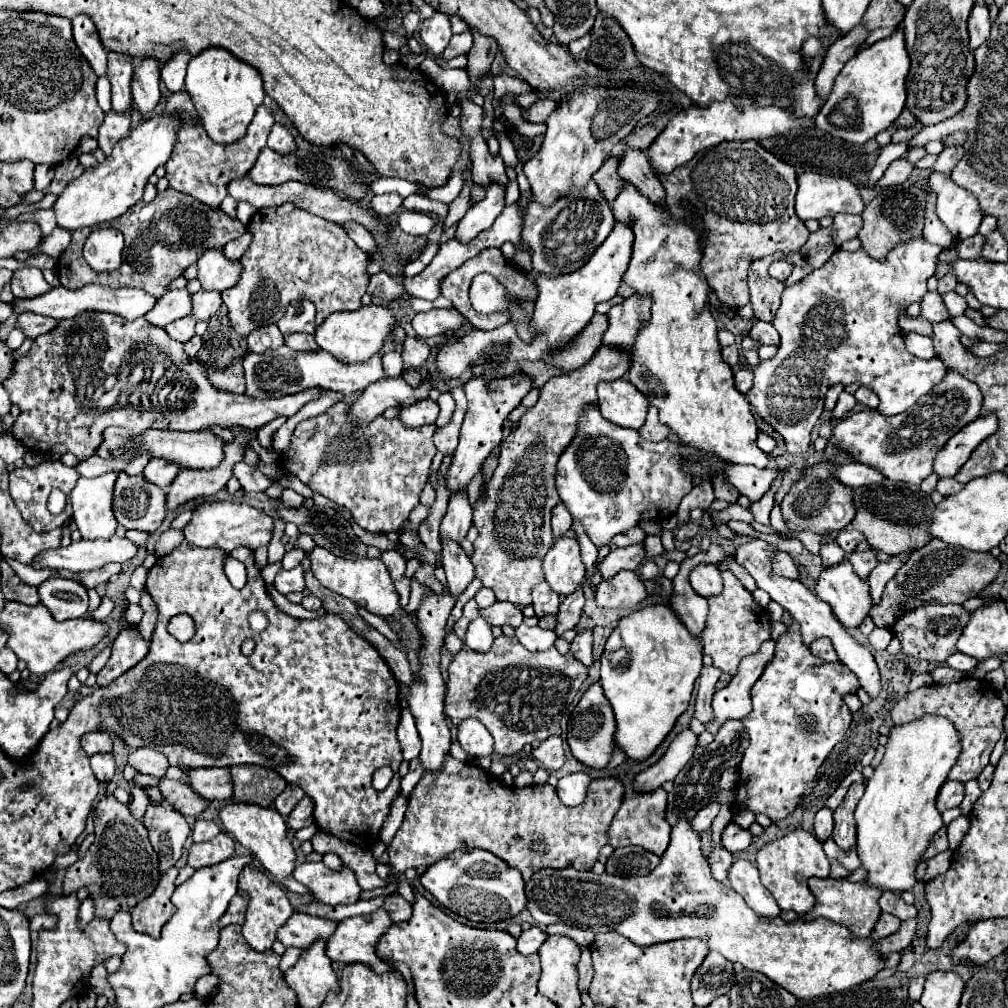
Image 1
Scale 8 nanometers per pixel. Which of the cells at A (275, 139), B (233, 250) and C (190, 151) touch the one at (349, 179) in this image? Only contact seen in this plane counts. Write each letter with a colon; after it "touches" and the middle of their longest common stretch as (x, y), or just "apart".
A: touches (280, 154)
B: apart
C: touches (256, 160)

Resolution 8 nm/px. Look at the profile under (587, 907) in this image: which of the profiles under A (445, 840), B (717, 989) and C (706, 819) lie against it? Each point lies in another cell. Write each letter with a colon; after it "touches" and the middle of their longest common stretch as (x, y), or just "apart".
A: touches (557, 868)
B: touches (721, 955)
C: touches (692, 828)

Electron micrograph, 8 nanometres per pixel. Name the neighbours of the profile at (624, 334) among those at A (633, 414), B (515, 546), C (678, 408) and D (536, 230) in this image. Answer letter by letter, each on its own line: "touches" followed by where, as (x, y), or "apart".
A: apart
B: touches (615, 347)
C: touches (643, 321)
D: apart

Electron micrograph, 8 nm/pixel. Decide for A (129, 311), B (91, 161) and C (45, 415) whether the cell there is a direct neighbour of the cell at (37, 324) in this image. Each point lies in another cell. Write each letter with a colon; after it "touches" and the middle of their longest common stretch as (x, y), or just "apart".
A: touches (40, 314)
B: apart
C: touches (49, 331)

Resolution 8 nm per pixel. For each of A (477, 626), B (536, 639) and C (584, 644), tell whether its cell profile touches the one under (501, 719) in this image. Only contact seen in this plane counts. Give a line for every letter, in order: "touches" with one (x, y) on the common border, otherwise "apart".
A: touches (479, 651)
B: touches (527, 648)
C: touches (578, 660)

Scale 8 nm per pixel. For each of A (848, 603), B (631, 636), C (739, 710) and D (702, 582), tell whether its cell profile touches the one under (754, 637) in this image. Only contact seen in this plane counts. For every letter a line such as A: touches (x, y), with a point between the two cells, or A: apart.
A: apart
B: touches (703, 644)
C: touches (750, 655)
D: touches (722, 587)

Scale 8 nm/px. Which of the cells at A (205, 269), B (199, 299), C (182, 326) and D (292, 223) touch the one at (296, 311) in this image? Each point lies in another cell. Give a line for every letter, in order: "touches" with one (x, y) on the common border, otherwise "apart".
A: apart
B: apart
C: apart
D: touches (301, 301)

